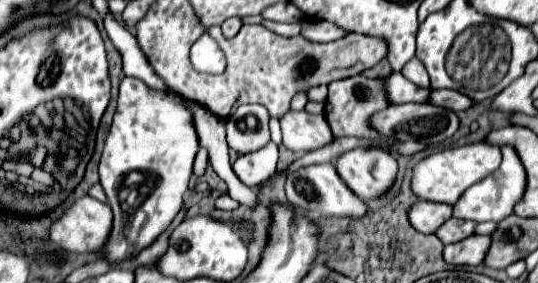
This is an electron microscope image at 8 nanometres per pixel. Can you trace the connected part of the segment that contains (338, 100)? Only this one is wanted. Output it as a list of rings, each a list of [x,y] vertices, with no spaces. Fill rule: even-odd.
[[[360,73],[360,75],[354,75],[354,77],[332,81],[328,85],[328,99],[326,99],[324,115],[326,115],[326,121],[328,121],[328,125],[330,125],[330,129],[336,137],[366,139],[366,141],[372,143],[372,147],[390,151],[390,147],[396,143],[396,137],[394,135],[382,135],[370,123],[372,115],[390,107],[390,101],[388,101],[388,95],[386,95],[386,89],[384,89],[384,79],[386,77],[370,79],[370,77]],[[374,141],[376,141],[376,145],[374,145]]]

